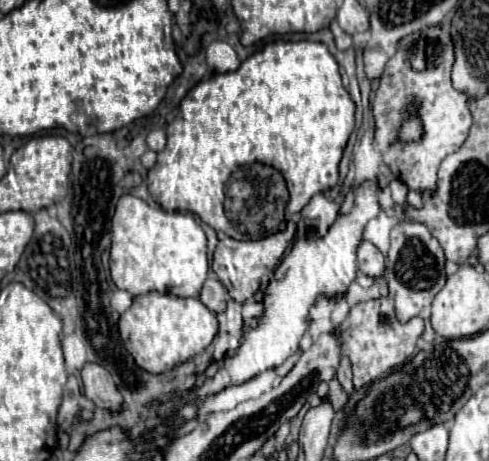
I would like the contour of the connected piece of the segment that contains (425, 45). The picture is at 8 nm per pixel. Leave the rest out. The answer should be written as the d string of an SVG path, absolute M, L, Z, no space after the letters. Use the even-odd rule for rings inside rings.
M434 26L422 30L422 34L412 34L404 38L398 52L386 64L380 80L380 88L374 98L374 120L376 120L376 150L384 156L390 170L414 192L436 192L438 188L438 168L448 154L454 154L466 140L472 114L468 110L468 98L452 88L450 70L454 64L454 50L450 36L444 28ZM416 98L420 102L420 116L424 124L424 138L410 144L394 144L398 126L404 120L406 106Z

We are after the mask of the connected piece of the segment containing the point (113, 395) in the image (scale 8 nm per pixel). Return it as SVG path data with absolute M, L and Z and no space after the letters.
M84 364L82 368L82 382L86 398L90 398L98 408L120 410L122 396L112 380L112 374L100 364Z

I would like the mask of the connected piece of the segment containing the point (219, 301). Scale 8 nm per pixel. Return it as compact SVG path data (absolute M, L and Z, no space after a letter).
M208 278L202 292L200 292L200 300L212 310L212 312L222 312L226 310L226 302L228 302L228 290L216 280L216 278Z

